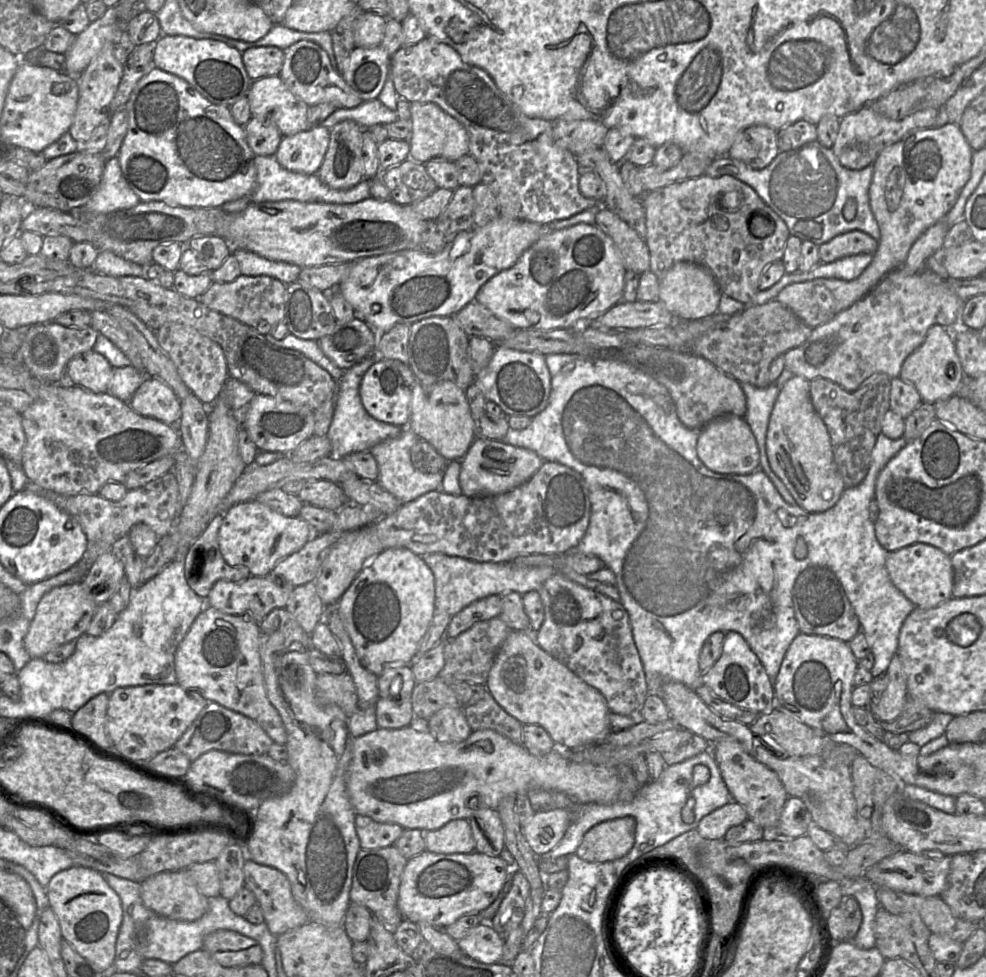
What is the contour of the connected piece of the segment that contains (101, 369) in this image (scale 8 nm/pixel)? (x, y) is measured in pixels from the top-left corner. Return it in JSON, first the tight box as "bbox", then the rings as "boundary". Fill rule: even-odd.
{"bbox":[65,349,112,394],"boundary":[[[92,349],[74,356],[65,375],[72,385],[100,394],[109,392],[112,372],[108,360]]]}

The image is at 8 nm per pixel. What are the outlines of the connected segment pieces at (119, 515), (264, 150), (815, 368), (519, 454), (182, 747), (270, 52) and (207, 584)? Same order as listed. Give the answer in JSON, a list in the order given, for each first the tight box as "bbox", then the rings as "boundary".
[{"bbox":[26,468,179,550],"boundary":[[[173,468],[172,471],[142,487],[128,490],[119,501],[105,499],[99,494],[83,493],[66,496],[43,489],[32,483],[29,483],[26,488],[41,494],[60,510],[74,517],[86,534],[88,544],[104,545],[105,550],[115,547],[116,542],[128,535],[130,530],[138,523],[148,525],[159,538],[163,537],[172,530],[179,514],[178,483]]]},{"bbox":[244,117,284,156],"boundary":[[[252,117],[244,126],[246,140],[255,156],[274,155],[284,136],[271,122]]]},{"bbox":[784,268,965,391],"boundary":[[[897,268],[889,272],[871,291],[829,322],[812,329],[810,337],[799,347],[788,350],[784,356],[784,368],[808,381],[828,379],[847,391],[857,390],[871,375],[883,373],[890,379],[899,377],[905,359],[924,342],[933,325],[950,329],[961,323],[965,301],[944,284],[927,281],[921,273]]]},{"bbox":[459,437,543,497],"boundary":[[[476,437],[461,460],[459,481],[462,494],[474,497],[505,493],[528,481],[543,462],[530,449],[513,446],[501,440]]]},{"bbox":[173,702,273,761],"boundary":[[[209,702],[173,747],[194,761],[210,750],[243,755],[266,754],[273,743],[266,732],[251,718],[216,702]]]},{"bbox":[242,47,284,81],"boundary":[[[278,47],[249,48],[242,53],[242,60],[249,78],[255,81],[280,74],[284,51]]]},{"bbox":[183,515,250,601],"boundary":[[[216,515],[189,546],[183,559],[185,579],[204,601],[218,580],[240,582],[250,576],[247,567],[230,566],[223,559],[218,544],[222,520],[222,515]]]}]

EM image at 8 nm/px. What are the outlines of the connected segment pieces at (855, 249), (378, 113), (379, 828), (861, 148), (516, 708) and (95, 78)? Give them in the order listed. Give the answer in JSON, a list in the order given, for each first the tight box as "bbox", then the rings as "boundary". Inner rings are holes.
[{"bbox":[819,230,879,263],"boundary":[[[851,230],[839,234],[819,246],[820,262],[829,263],[837,259],[861,254],[874,254],[879,241],[860,230]]]},{"bbox":[321,99,398,129],"boundary":[[[378,99],[365,101],[355,108],[337,108],[321,125],[331,129],[344,120],[353,120],[362,128],[375,124],[390,124],[398,118],[397,112],[386,107]]]},{"bbox":[355,814,404,849],"boundary":[[[360,814],[355,817],[355,829],[361,849],[391,846],[404,831],[397,823],[381,823]]]},{"bbox":[832,105,939,169],"boundary":[[[870,105],[845,115],[840,119],[839,131],[832,146],[832,152],[848,169],[863,169],[872,165],[878,155],[888,146],[898,142],[909,132],[933,127],[939,108],[927,108],[901,120],[893,120],[873,110]]]},{"bbox":[485,630,610,749],"boundary":[[[510,630],[497,653],[485,685],[508,714],[522,725],[542,726],[561,749],[579,749],[596,744],[610,732],[610,710],[603,695],[543,650],[529,630]]]},{"bbox":[69,44,124,144],"boundary":[[[105,44],[100,53],[77,77],[79,98],[69,132],[80,144],[86,142],[101,123],[110,120],[110,105],[124,73],[124,65],[120,64],[114,56],[115,44]]]}]

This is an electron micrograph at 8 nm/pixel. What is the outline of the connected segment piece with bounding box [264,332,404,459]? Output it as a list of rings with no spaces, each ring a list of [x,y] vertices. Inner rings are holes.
[[[270,332],[264,334],[269,342],[282,347],[301,352],[321,368],[326,370],[338,381],[338,398],[335,404],[333,418],[326,436],[331,442],[331,458],[344,458],[356,452],[369,451],[373,446],[388,439],[398,437],[404,427],[391,425],[374,419],[364,408],[360,397],[360,385],[366,371],[379,359],[377,352],[372,353],[352,368],[343,370],[336,366],[321,350],[316,340],[302,339],[291,333],[282,339],[274,338]]]

